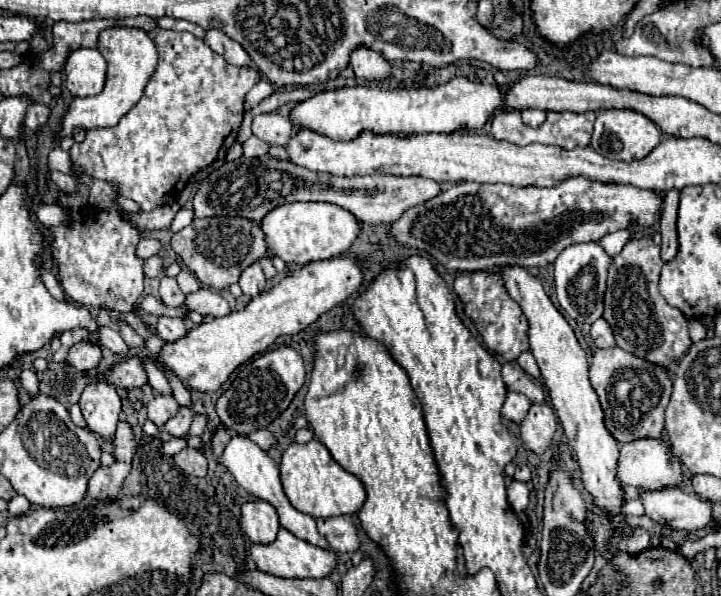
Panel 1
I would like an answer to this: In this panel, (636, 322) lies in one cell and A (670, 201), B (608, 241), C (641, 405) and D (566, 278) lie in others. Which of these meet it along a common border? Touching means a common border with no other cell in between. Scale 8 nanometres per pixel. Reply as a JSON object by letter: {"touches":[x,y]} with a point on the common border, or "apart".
{"A":{"touches":[661,256]},"B":{"touches":[622,248]},"C":{"touches":[642,357]},"D":{"touches":[606,286]}}

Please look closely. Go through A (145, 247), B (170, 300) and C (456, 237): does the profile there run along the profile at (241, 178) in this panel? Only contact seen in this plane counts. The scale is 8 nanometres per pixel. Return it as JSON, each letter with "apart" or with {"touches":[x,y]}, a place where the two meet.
{"A":"apart","B":"apart","C":{"touches":[417,205]}}

